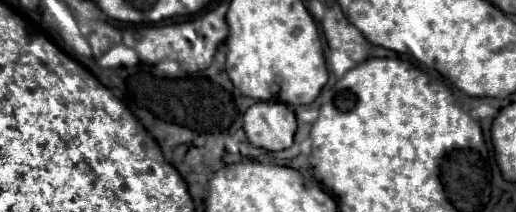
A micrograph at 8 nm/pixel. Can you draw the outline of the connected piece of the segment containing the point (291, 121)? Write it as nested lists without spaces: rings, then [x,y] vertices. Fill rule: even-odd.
[[[255,103],[245,111],[243,129],[255,147],[281,151],[293,145],[297,121],[285,103]]]

